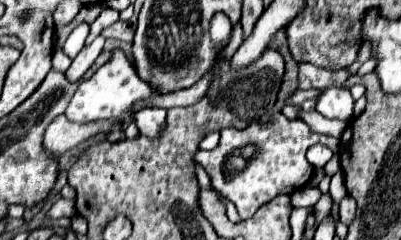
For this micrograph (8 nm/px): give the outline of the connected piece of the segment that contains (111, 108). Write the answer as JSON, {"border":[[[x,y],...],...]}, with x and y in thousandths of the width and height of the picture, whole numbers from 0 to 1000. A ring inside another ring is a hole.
{"border":[[[284,208],[274,258],[264,258],[229,325],[200,342],[190,400],[180,408],[165,458],[165,492],[175,508],[200,508],[200,517],[234,508],[234,500],[284,500],[284,492],[319,500],[329,483],[334,425],[374,400],[389,400],[389,383],[344,325],[334,267],[319,258],[319,242],[299,208]]]}

